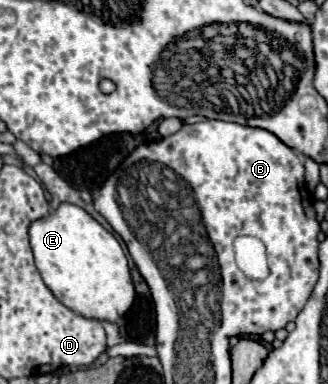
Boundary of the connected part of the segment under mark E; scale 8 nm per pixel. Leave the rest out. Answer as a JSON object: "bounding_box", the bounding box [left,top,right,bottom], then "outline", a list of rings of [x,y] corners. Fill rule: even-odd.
{"bounding_box":[28,202,134,322],"outline":[[[62,202],[48,216],[34,220],[28,228],[28,236],[44,284],[64,306],[86,318],[110,322],[118,322],[130,310],[134,284],[124,250],[84,208]]]}

